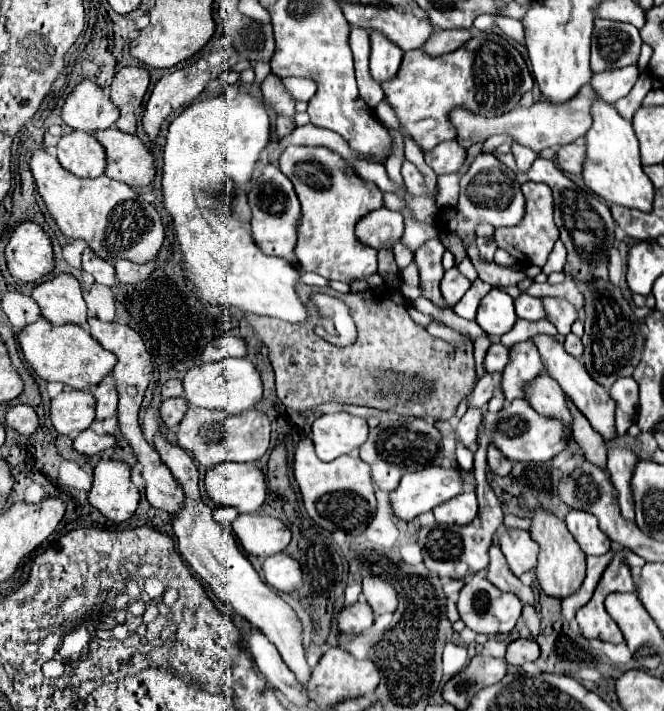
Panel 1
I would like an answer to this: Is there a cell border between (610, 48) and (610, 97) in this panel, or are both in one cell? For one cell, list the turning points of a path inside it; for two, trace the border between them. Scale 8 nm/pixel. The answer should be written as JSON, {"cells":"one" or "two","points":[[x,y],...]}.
{"cells":"two","points":[[594,74],[599,74],[601,71],[611,69],[618,69],[628,66],[637,66]]}

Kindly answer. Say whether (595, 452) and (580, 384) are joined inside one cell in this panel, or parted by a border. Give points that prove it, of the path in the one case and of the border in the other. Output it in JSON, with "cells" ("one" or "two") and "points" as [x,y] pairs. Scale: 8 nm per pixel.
{"cells":"two","points":[[567,397],[573,400],[577,409],[587,417],[591,427],[598,431],[599,435],[602,435],[606,441]]}

